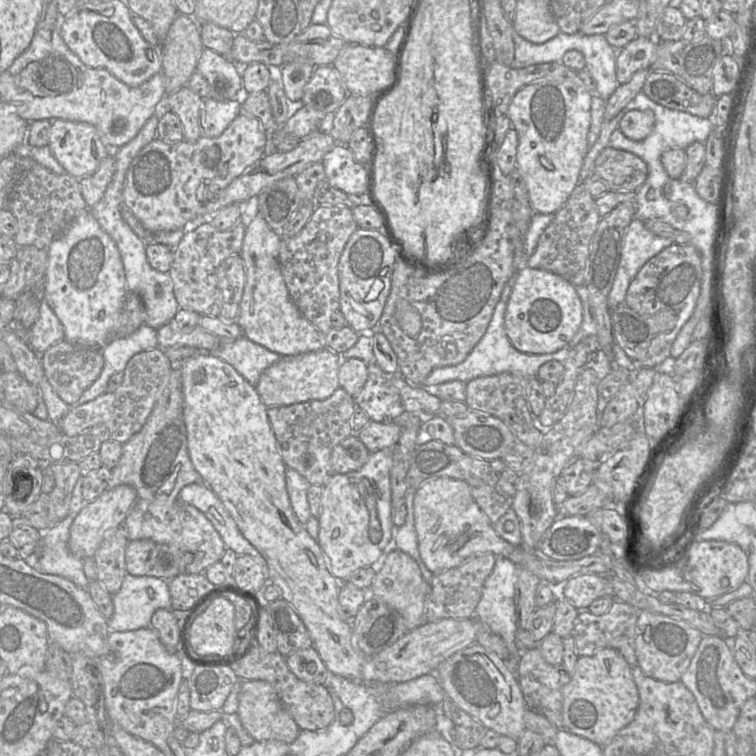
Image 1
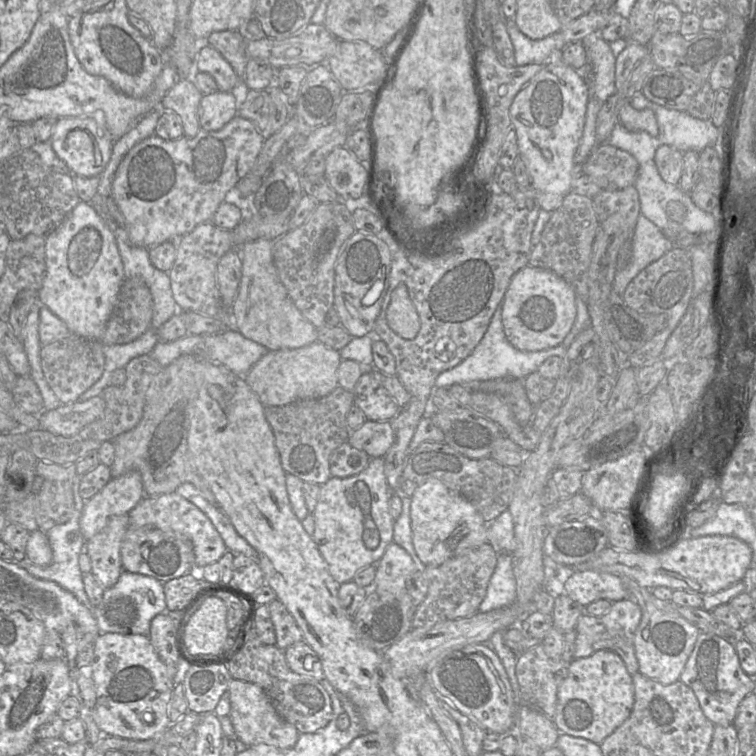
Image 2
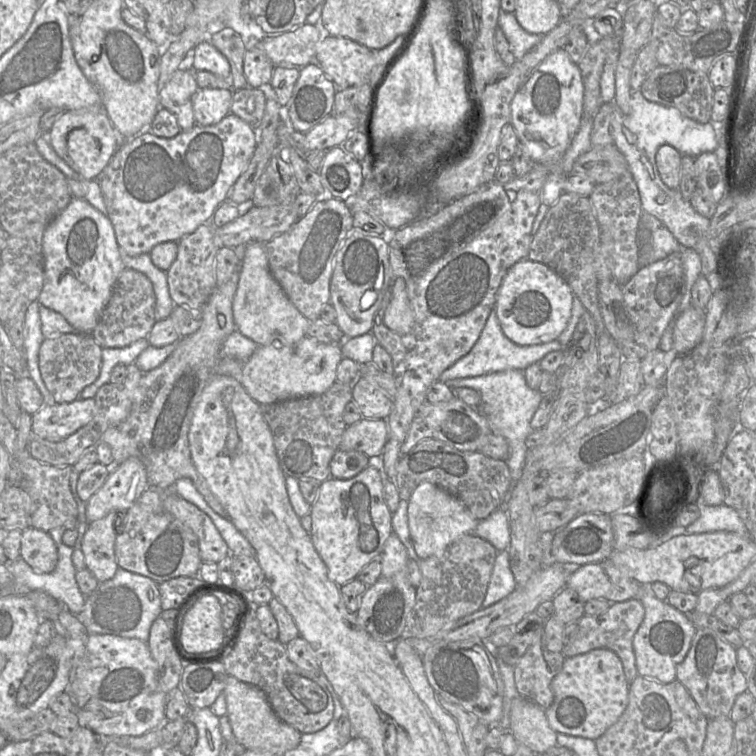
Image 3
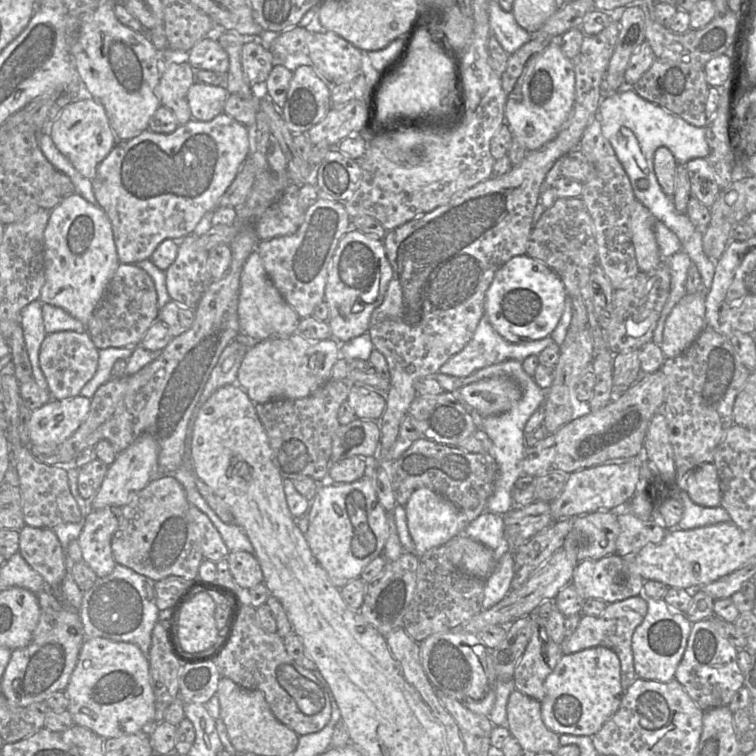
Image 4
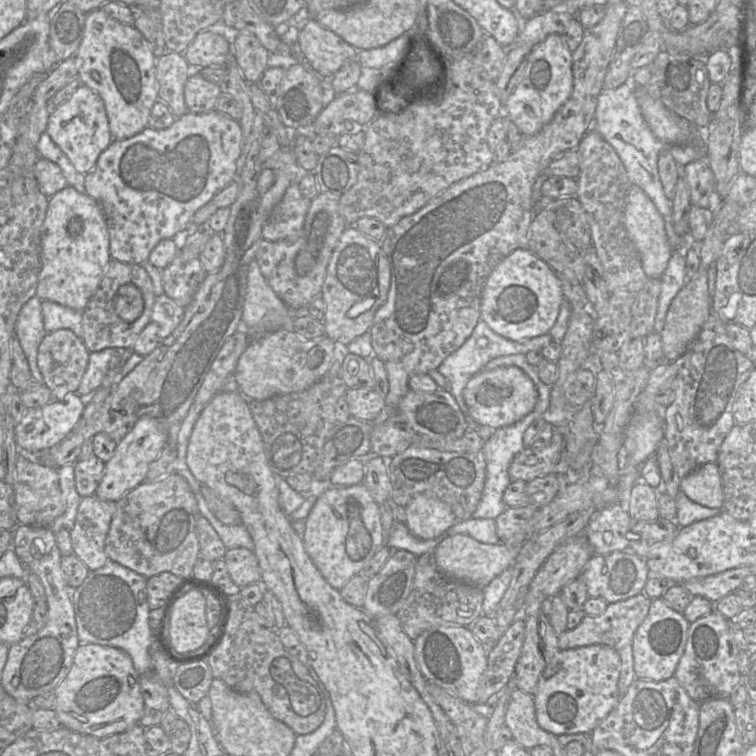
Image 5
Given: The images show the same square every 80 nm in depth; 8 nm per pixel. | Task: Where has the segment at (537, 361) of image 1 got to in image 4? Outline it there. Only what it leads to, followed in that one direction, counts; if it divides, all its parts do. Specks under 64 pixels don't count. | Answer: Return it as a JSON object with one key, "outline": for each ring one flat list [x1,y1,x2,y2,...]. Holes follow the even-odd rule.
{"outline":[[485,313,480,319,471,340,460,352,453,355,445,364,443,364,440,367,439,372,459,378,467,377,482,368,507,360,518,360,522,362,530,355,539,355,541,351,552,343,554,343,554,341,551,336,538,340,521,341,518,343,509,342,495,331]]}

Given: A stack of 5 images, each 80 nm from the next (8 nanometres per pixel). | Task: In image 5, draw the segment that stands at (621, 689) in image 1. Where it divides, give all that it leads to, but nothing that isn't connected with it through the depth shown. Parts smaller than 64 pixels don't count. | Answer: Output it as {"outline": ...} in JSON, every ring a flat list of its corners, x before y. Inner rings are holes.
{"outline":[[592,644,559,650,542,672,533,695,539,726,556,737,565,734,592,733,617,706,621,694,618,689,621,662,616,650,608,645]]}

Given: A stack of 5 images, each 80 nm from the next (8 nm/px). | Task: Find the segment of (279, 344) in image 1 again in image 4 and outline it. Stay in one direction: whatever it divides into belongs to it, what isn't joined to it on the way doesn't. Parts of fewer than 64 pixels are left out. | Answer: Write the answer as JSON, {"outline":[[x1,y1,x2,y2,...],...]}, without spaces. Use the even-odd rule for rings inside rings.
{"outline":[[257,250,249,255,241,273,238,317,241,334,255,341,266,340,273,336,292,335,297,332,301,319,273,284]]}

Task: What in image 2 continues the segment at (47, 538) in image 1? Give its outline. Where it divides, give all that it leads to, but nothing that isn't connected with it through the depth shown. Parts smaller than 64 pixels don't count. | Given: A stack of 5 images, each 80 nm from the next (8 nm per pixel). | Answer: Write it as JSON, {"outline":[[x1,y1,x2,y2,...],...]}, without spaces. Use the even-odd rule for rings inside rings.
{"outline":[[78,473,75,475,73,482,73,496,74,496,74,512,72,517,64,524,56,525,46,532,53,551,52,562,48,566,39,566,31,562,27,557,23,560,16,561,20,566,25,568,31,575,44,579,54,581,64,589,68,590,84,605,90,606,88,596,84,589,83,572,79,567,79,556,85,549,85,542,83,535,80,532,80,517,84,508,85,500,80,496,79,487,82,475]]}

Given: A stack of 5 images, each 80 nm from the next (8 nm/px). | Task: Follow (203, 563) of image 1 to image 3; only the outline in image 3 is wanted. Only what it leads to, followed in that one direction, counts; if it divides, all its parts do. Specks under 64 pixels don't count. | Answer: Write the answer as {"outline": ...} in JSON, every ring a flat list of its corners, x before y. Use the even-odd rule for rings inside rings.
{"outline":[[173,490,163,500,164,510,188,526,197,536,202,562,218,563,229,548,211,518]]}

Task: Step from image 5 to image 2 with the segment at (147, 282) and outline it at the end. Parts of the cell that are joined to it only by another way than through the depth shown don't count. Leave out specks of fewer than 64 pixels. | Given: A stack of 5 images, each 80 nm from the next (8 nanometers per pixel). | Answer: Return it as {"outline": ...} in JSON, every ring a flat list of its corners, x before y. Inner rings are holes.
{"outline":[[141,277,125,278,99,338,102,345,130,343,151,328,153,298]]}

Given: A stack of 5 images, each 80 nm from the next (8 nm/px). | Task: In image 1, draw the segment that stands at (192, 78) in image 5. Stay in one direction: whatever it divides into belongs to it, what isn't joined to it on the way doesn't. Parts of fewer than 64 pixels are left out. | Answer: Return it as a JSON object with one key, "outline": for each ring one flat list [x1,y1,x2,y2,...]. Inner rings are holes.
{"outline":[[207,97,203,102,204,120,203,135,214,138,220,136,230,123,242,112,239,101,217,101]]}

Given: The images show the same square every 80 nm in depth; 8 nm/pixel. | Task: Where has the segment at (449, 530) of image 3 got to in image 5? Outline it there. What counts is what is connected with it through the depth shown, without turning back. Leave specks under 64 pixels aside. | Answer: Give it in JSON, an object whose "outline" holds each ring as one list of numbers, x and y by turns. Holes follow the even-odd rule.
{"outline":[[424,494,416,495,405,513,409,531,423,540,439,537,458,521,448,504]]}

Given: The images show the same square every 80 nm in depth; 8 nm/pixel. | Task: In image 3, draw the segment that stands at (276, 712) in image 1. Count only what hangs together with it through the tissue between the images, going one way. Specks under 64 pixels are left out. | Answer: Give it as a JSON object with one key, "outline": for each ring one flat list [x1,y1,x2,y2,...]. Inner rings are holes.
{"outline":[[228,676,223,693,233,734,247,750,282,755,299,745,302,733,278,718,260,688]]}

